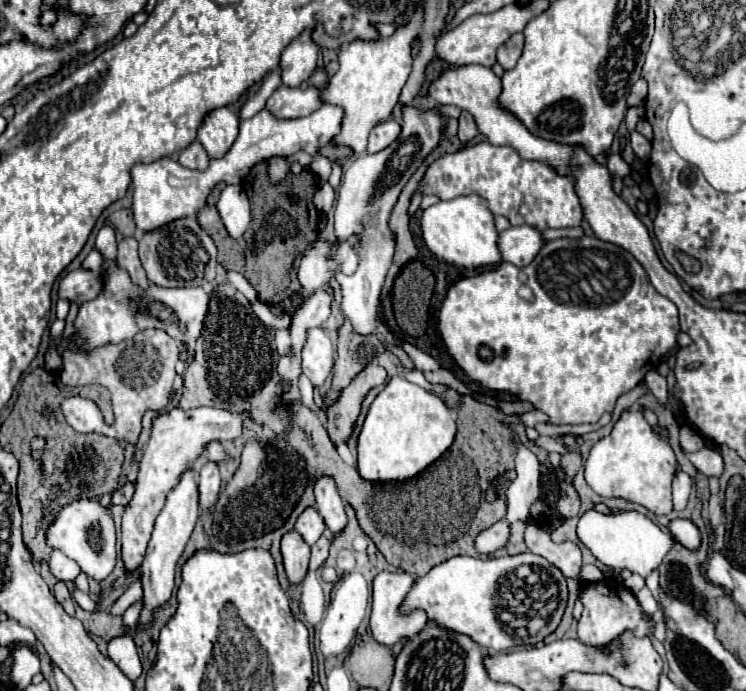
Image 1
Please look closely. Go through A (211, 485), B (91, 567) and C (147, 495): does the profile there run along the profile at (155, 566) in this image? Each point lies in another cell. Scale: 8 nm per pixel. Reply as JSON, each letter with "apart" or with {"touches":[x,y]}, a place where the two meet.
{"A":{"touches":[198,495]},"B":"apart","C":{"touches":[161,510]}}

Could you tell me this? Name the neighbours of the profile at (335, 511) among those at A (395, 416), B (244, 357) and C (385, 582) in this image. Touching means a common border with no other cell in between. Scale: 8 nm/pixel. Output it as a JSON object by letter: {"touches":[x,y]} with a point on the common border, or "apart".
{"A":"apart","B":{"touches":[334,487]},"C":"apart"}

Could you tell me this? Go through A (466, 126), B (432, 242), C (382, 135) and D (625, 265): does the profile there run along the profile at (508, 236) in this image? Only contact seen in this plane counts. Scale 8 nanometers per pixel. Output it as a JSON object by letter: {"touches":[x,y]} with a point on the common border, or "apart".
{"A":"apart","B":{"touches":[499,247]},"C":"apart","D":{"touches":[526,264]}}

